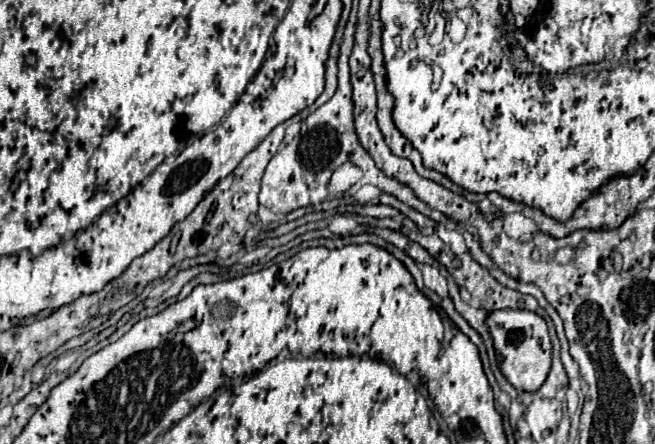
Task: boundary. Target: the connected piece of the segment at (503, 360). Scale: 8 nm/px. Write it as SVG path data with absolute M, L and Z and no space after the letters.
M500 309L488 315L490 335L494 339L494 349L498 355L498 365L502 375L518 389L518 391L538 391L546 381L552 365L552 347L548 337L546 321L524 309Z

